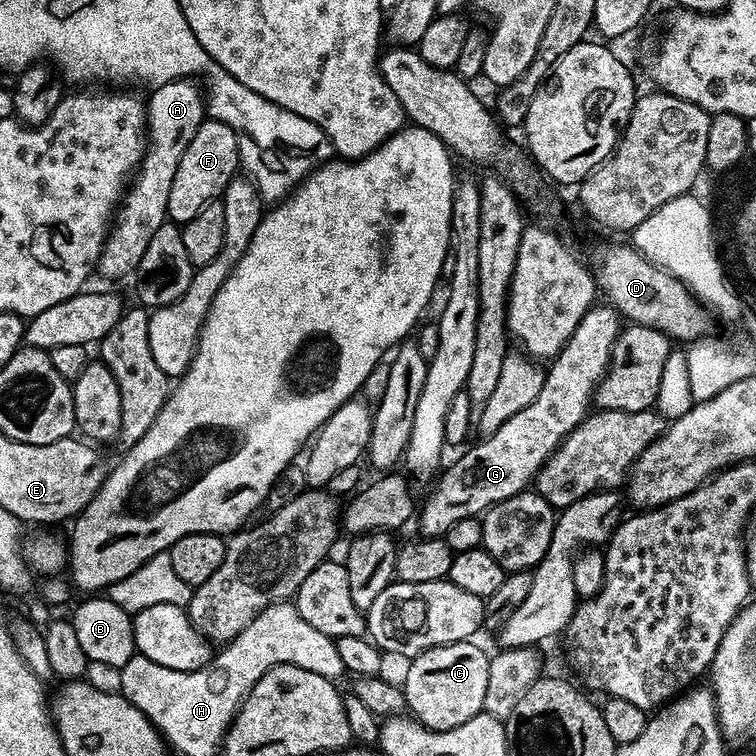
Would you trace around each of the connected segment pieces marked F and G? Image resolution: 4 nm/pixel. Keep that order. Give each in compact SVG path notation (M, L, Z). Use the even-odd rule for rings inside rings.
M204 119L194 138L190 138L190 146L186 146L186 154L182 154L182 162L178 162L178 170L174 173L168 199L168 220L181 226L190 222L190 218L194 218L202 206L223 197L226 186L237 179L241 168L240 147L234 130L230 130L226 122Z
M593 306L587 312L562 346L559 356L549 363L552 365L547 365L538 398L534 398L526 410L518 410L514 418L506 418L494 434L479 441L481 444L465 447L465 452L439 473L436 489L425 498L424 509L418 512L420 528L424 531L421 533L425 537L443 537L454 522L479 517L498 502L525 491L535 481L550 454L554 454L557 446L589 415L596 388L608 372L612 347L622 327L622 317L615 308L600 307Z

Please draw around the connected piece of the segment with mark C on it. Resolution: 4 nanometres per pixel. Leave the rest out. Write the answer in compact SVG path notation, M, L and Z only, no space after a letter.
M467 640L427 648L420 655L411 657L409 664L412 665L402 679L407 711L433 732L445 732L454 726L462 726L462 722L470 722L470 718L484 711L489 659L489 653L484 653L476 642Z

